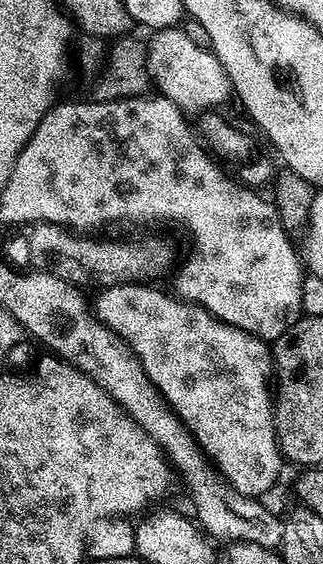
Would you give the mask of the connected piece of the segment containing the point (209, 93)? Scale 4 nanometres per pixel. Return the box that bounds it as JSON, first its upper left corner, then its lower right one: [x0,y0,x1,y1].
[146,27,231,115]

